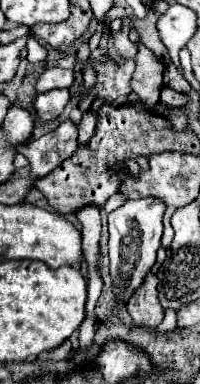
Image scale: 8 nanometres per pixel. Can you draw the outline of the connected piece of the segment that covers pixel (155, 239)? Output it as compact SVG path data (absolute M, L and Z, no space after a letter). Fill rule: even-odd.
M143 197L143 199L135 199L135 201L125 201L121 207L111 211L107 217L107 225L109 225L109 273L113 277L113 293L115 293L117 309L119 309L119 305L127 305L129 297L143 283L145 275L149 273L149 269L155 263L155 255L157 255L157 249L161 245L161 233L163 233L163 223L161 223L163 213L165 213L165 205L159 199Z

